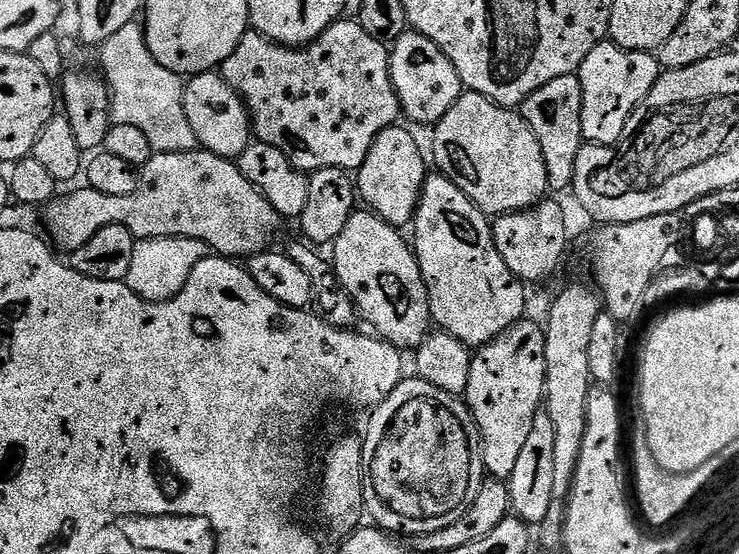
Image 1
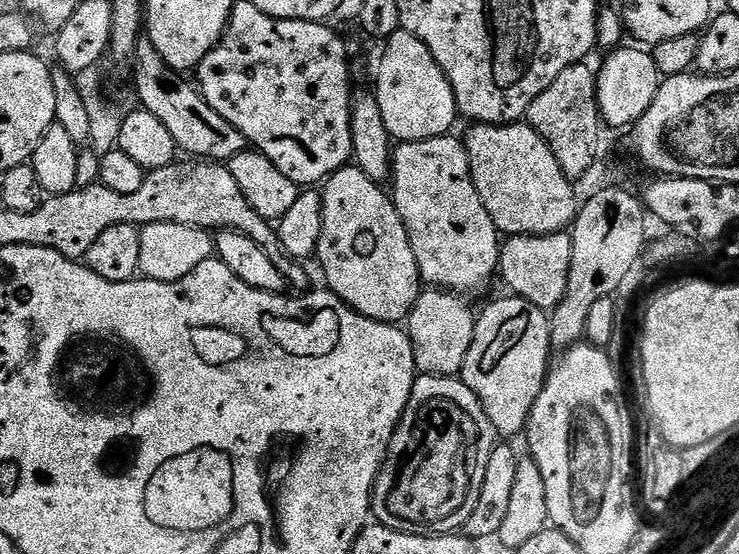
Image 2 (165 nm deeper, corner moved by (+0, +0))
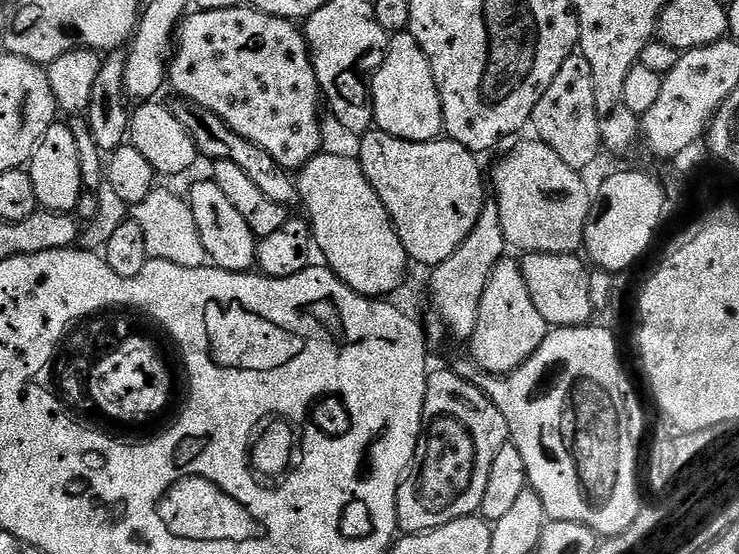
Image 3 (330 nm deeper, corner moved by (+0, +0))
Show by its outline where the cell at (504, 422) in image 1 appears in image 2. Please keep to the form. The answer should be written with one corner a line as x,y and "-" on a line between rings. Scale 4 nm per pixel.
504,294
501,300
486,305
484,313
481,311
477,315
474,342
470,342
470,354
466,354
459,379
470,386
470,390
474,390
474,394
482,402
482,410
486,410
486,418
490,418
501,437
512,438
508,436
516,436
519,432
521,435
527,429
530,410
544,388
544,379
550,371
548,355
553,355
553,352
549,313
526,302
521,296

